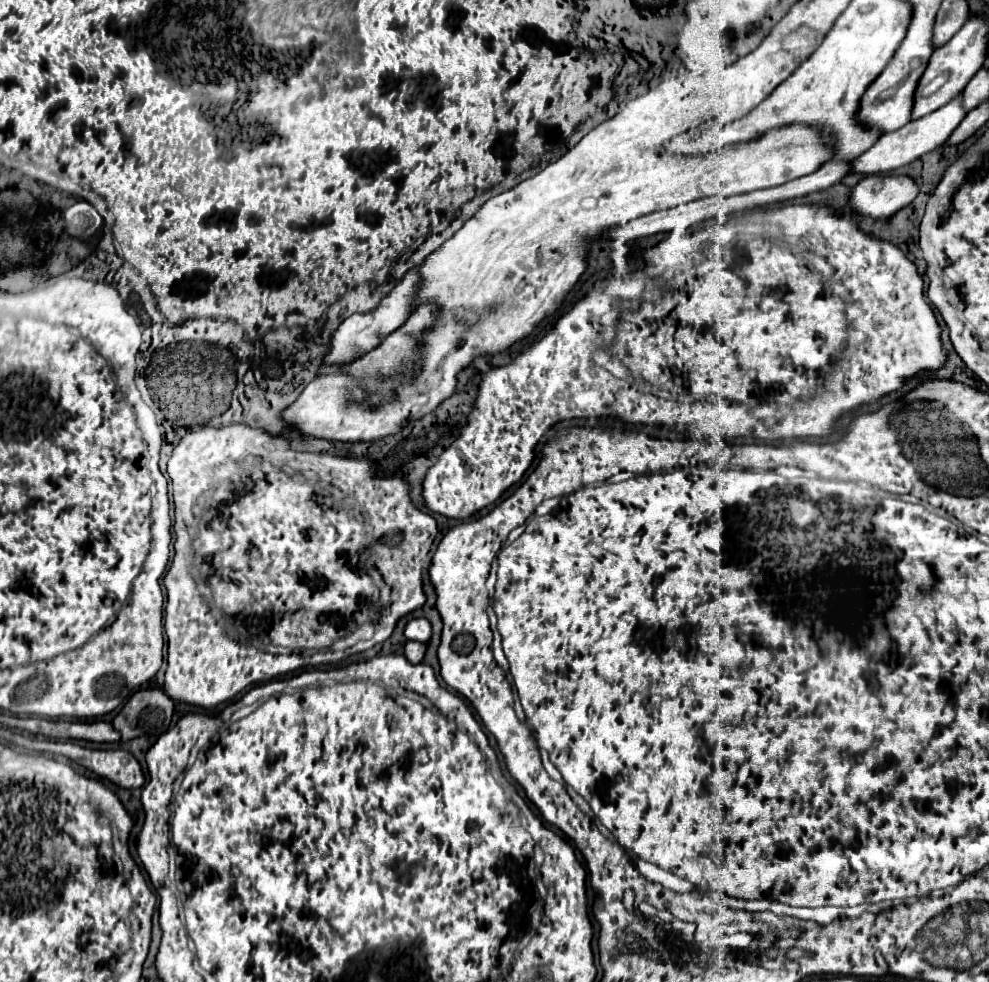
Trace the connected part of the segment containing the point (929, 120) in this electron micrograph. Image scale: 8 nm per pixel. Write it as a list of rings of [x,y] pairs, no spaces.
[[[958,94],[958,98],[950,100],[946,106],[934,110],[932,114],[920,120],[912,120],[910,124],[906,124],[902,130],[896,132],[894,170],[946,144],[950,134],[964,118],[966,110],[962,106],[962,94]]]

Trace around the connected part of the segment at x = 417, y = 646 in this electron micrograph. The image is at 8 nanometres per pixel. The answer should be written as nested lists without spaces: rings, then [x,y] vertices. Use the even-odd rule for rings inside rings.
[[[406,642],[404,646],[404,654],[412,664],[420,664],[424,654],[426,654],[426,644],[422,642]]]

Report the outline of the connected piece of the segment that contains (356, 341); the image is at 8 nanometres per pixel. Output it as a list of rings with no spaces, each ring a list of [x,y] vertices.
[[[414,268],[412,272],[408,272],[404,276],[404,280],[386,296],[382,298],[380,306],[376,310],[372,310],[370,314],[352,314],[348,316],[340,326],[338,330],[332,334],[332,340],[330,340],[330,352],[326,354],[324,358],[324,364],[330,364],[330,362],[350,362],[370,350],[374,350],[382,338],[386,338],[390,332],[394,332],[396,328],[400,328],[408,314],[410,314],[410,304],[412,304],[412,294],[414,294],[414,286],[418,284],[420,276],[418,276],[418,268]]]

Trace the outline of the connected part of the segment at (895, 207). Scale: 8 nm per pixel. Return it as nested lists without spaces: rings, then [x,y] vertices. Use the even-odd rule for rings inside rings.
[[[872,174],[864,176],[852,192],[850,212],[868,218],[888,218],[908,206],[920,188],[906,174]]]

